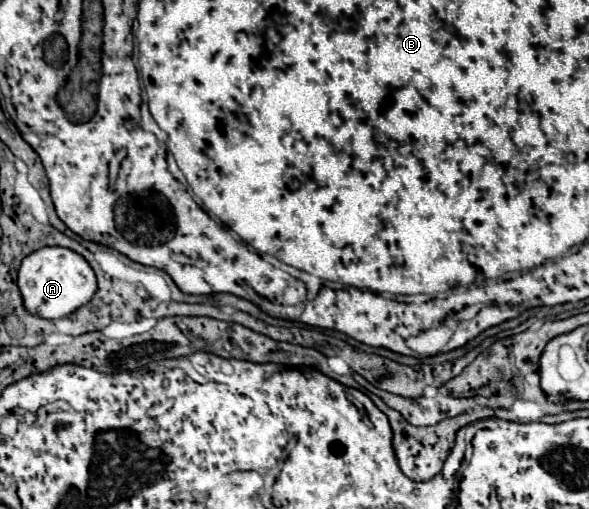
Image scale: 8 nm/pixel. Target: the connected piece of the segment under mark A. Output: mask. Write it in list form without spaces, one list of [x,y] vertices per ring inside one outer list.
[[[46,246],[22,260],[22,266],[18,270],[18,288],[26,312],[32,316],[46,320],[66,318],[90,302],[96,292],[96,274],[80,254],[62,246]]]

